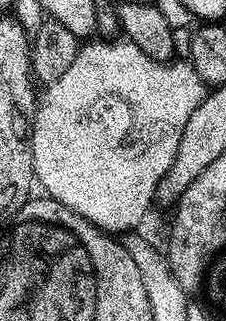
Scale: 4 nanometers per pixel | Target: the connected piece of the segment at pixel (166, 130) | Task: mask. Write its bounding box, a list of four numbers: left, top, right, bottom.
[31,39,205,235]

